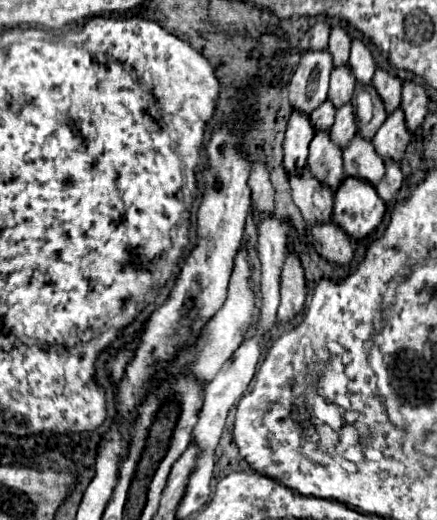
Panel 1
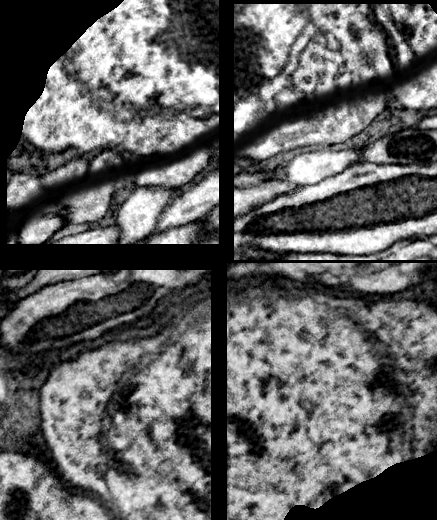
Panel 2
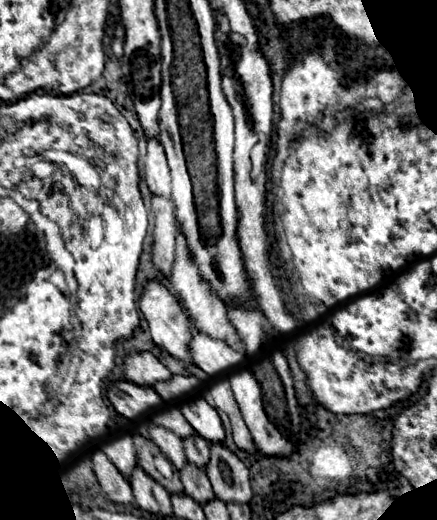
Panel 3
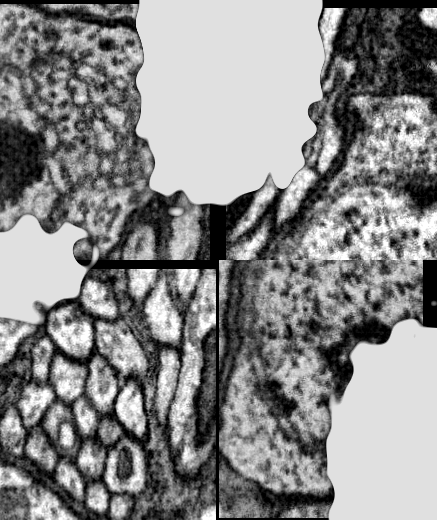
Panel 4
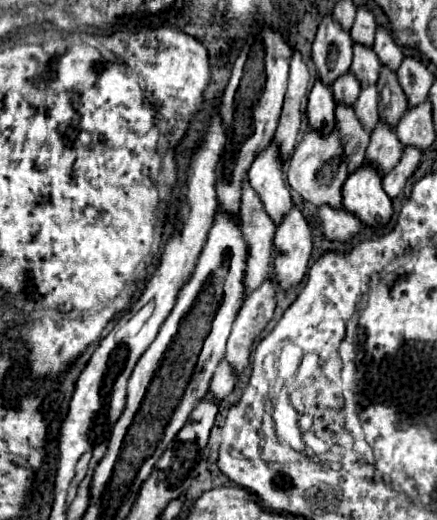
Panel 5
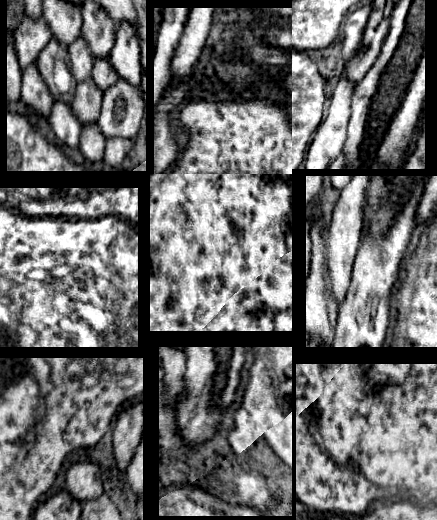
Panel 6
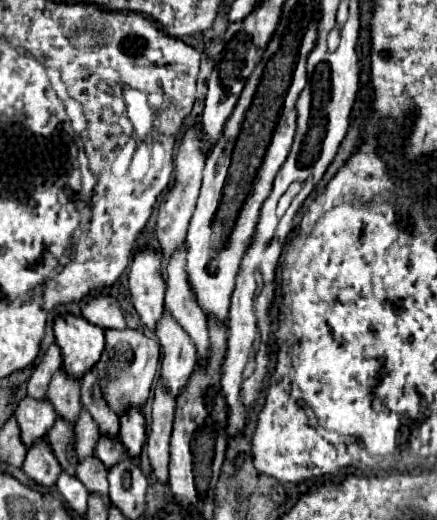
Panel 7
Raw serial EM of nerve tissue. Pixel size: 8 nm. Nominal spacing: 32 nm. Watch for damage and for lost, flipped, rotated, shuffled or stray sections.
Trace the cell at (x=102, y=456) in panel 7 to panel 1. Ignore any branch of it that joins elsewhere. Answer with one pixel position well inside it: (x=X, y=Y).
(x=324, y=115)

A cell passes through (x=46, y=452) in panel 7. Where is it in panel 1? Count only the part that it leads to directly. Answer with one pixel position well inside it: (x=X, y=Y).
(x=388, y=86)

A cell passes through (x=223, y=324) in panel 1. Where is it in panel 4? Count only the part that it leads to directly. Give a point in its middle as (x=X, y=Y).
(x=183, y=246)

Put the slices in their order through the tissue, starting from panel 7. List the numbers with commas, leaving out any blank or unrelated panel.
7, 5, 3, 2, 4, 6, 1

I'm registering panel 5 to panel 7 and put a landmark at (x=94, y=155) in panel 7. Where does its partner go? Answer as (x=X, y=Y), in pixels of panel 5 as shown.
(x=332, y=377)

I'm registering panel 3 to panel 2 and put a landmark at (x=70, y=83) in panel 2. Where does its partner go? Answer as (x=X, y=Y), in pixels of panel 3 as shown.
(x=41, y=414)

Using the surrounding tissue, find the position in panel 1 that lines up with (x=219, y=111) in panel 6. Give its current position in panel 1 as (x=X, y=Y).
(x=65, y=418)

